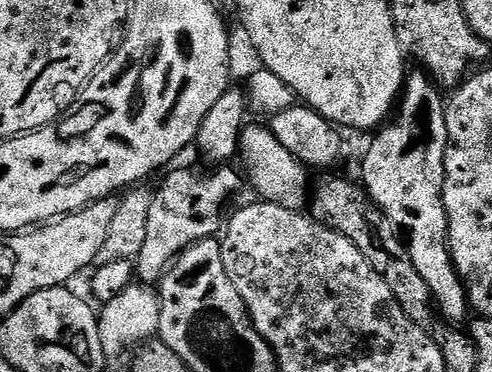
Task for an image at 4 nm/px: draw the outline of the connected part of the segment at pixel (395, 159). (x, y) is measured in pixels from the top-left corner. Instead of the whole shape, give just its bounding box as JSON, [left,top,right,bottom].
[360,72,468,324]

